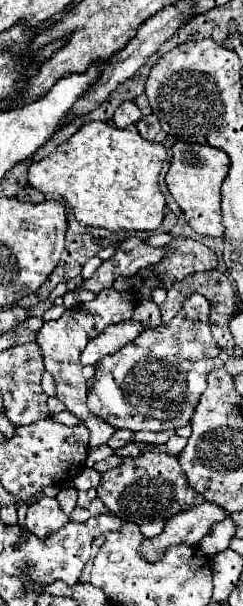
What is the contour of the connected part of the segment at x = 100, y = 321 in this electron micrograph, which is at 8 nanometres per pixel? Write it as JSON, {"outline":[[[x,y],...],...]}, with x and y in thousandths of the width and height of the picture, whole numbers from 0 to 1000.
{"outline":[[[428,475],[395,488],[395,495],[354,498],[329,508],[272,512],[239,528],[181,531],[181,538],[165,541],[165,548],[148,554],[148,564],[156,564],[156,571],[173,578],[173,587],[181,587],[181,604],[222,620],[239,660],[263,663],[272,677],[296,680],[305,686],[321,686],[370,706],[370,739],[403,739],[403,736],[436,733],[477,710],[453,700],[436,700],[428,693],[403,693],[403,690],[370,686],[370,680],[354,673],[362,634],[354,634],[354,627],[337,620],[329,584],[354,574],[354,568],[379,558],[395,558],[428,541],[444,541],[461,535],[494,535],[494,531],[543,525],[543,512],[560,505],[551,498],[560,498],[551,485],[535,485],[535,482],[477,482],[469,475]]]}

